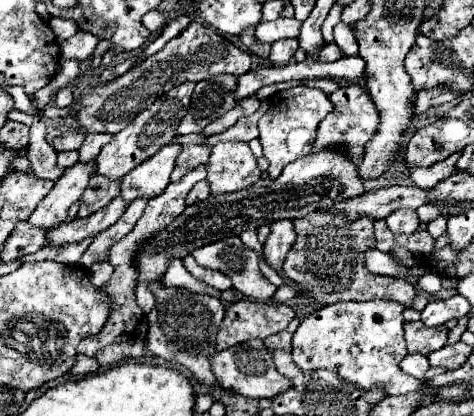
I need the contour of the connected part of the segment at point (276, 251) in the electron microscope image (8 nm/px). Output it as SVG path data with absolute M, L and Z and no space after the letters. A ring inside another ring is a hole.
M276 220L274 224L270 224L270 230L272 232L270 232L268 240L264 242L264 260L270 268L282 270L290 244L294 242L292 220Z

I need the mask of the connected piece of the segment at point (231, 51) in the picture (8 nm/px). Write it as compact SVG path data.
M192 22L162 50L130 68L130 72L126 72L118 80L104 86L86 88L82 94L82 108L76 114L78 124L80 128L86 128L86 132L116 134L122 128L126 128L144 108L150 108L150 104L154 104L154 100L166 94L170 88L184 84L186 80L192 82L208 80L222 72L242 76L244 72L250 70L250 64L252 64L250 54L234 46L230 40L224 40L224 36L218 34L214 28L202 22Z

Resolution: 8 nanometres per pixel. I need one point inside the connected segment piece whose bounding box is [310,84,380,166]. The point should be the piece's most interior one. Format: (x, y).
(354, 120)

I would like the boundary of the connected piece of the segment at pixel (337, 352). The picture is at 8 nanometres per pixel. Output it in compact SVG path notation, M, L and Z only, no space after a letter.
M370 300L370 302L336 302L332 306L320 308L308 318L304 318L298 326L298 330L292 336L292 360L302 372L312 372L312 370L332 370L336 372L342 380L362 388L370 390L374 386L382 388L386 396L400 396L400 394L410 394L410 392L424 392L424 384L418 384L412 376L404 374L400 368L402 358L408 354L406 352L406 342L404 342L404 320L402 320L402 310L398 304L392 300Z

